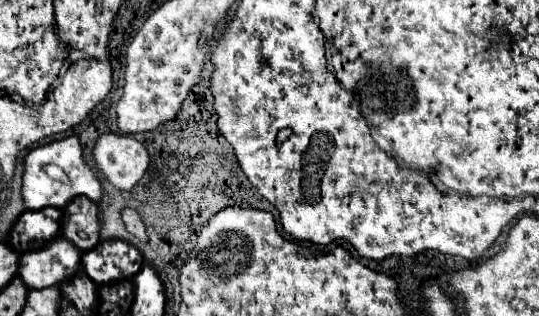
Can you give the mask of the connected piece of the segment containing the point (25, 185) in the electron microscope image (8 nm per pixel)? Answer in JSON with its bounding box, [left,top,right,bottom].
[22,136,104,210]

